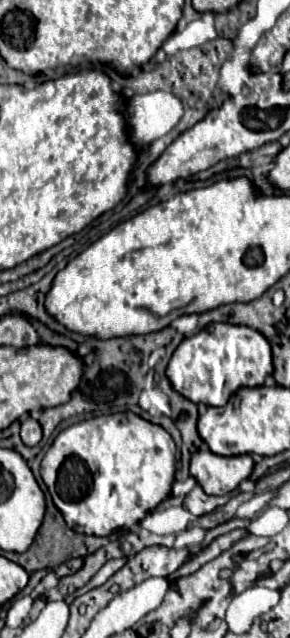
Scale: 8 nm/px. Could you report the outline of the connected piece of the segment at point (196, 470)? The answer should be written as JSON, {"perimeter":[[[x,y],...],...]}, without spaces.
{"perimeter":[[[206,448],[198,450],[190,462],[190,474],[206,494],[228,494],[252,474],[254,460],[250,454],[220,456]]]}

